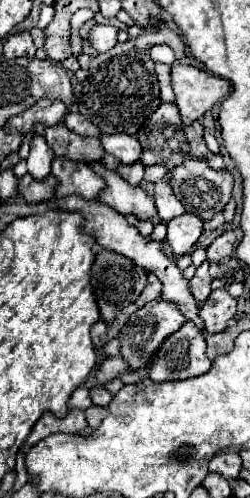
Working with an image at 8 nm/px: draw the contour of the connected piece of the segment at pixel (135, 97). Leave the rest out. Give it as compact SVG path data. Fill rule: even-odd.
M159 29L143 33L137 39L129 39L125 43L117 43L113 49L91 57L87 83L83 83L83 87L77 85L75 103L77 111L97 125L101 133L135 135L151 117L151 113L161 105L159 83L153 71L155 63L149 57L149 47L159 43L167 43L175 51L177 59L181 59L185 53L185 43L179 35L175 35L171 29Z

